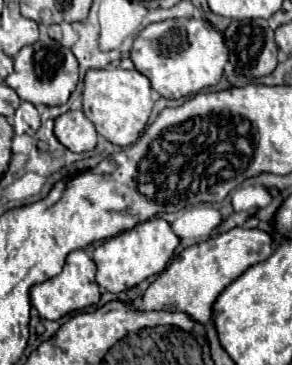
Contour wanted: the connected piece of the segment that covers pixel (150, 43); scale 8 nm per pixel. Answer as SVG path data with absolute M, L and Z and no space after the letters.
M166 19L152 23L134 39L130 59L138 73L146 75L152 87L166 99L184 99L216 85L228 63L228 47L220 31L204 19Z

